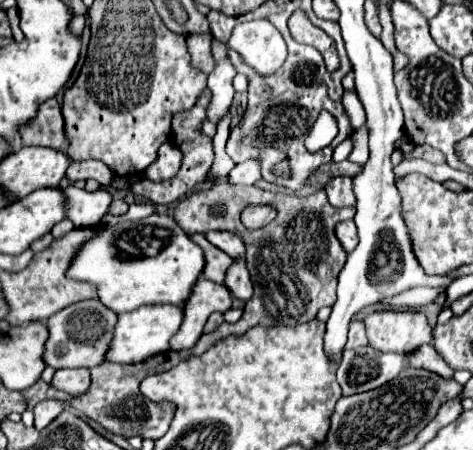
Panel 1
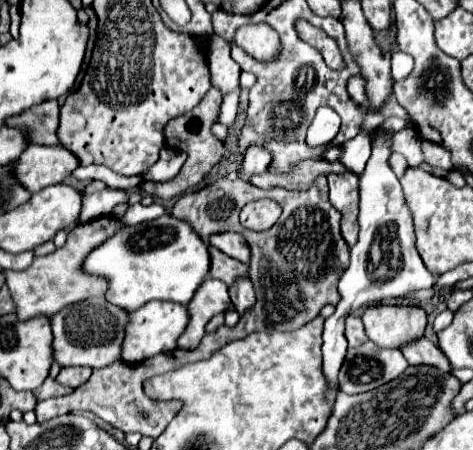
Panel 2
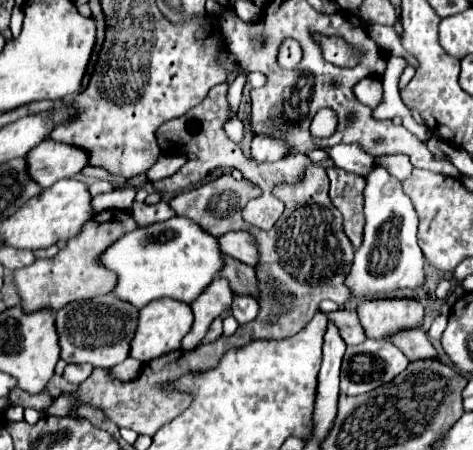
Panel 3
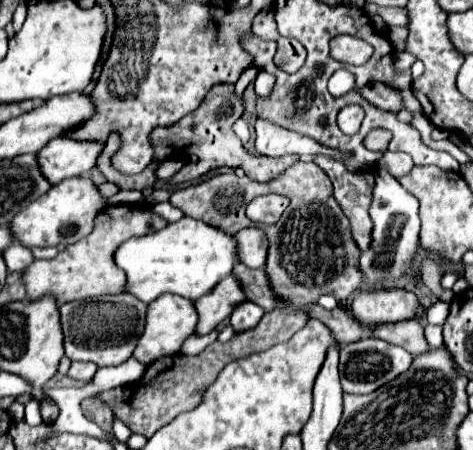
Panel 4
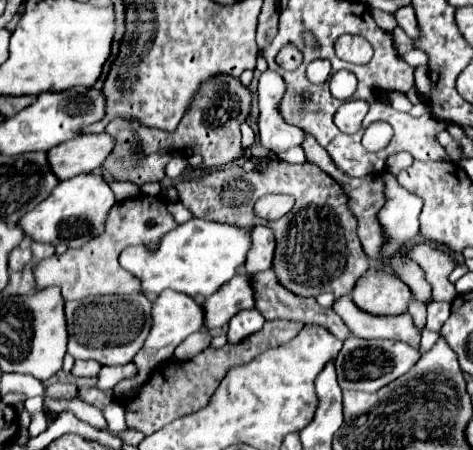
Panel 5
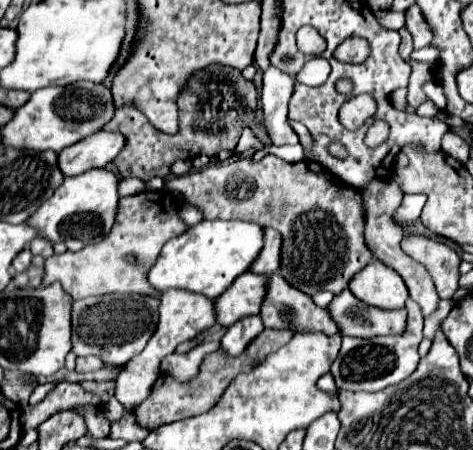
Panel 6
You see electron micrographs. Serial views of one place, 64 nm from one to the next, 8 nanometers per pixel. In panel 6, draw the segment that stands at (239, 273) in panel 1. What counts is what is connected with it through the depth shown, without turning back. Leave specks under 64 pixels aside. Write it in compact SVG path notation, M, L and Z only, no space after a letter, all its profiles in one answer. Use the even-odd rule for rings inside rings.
M246 316L244 320L238 320L226 330L220 348L226 350L230 356L238 356L244 352L250 340L254 340L262 330L264 330L264 324L260 316Z

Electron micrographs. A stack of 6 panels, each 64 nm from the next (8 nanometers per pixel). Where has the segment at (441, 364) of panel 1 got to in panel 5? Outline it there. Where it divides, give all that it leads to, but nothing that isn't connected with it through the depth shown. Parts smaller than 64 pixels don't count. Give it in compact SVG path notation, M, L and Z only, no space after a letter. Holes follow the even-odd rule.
M342 296L334 302L336 314L346 322L350 332L358 338L384 338L384 340L400 340L412 344L412 348L420 348L420 330L412 324L410 314L400 316L370 316L358 310L350 296Z

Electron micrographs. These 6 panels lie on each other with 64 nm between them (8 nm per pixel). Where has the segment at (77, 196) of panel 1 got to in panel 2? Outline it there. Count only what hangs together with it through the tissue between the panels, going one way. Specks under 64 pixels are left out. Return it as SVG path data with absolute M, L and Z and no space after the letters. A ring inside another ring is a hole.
M102 190L102 192L94 192L94 194L86 194L80 192L80 196L84 196L84 204L80 210L80 222L86 224L88 220L96 220L96 216L108 216L112 212L112 208L120 202L128 202L128 194L122 190Z

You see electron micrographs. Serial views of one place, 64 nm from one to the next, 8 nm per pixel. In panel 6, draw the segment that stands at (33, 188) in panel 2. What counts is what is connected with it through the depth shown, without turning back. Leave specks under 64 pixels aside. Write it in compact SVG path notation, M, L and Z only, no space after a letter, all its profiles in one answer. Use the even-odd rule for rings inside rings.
M100 130L92 136L86 136L84 140L76 142L76 144L64 148L58 154L60 172L64 172L64 176L78 176L92 168L104 168L106 164L110 164L116 158L116 154L122 150L122 146L124 146L122 134Z

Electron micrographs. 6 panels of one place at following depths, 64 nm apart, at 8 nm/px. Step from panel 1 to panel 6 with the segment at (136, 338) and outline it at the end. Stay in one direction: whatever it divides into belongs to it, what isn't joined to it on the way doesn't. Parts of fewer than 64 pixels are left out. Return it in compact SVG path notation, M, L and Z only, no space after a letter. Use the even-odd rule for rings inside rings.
M164 290L160 296L160 308L158 308L158 326L154 336L150 338L148 346L134 356L124 372L120 372L120 376L116 378L116 388L114 396L126 406L126 410L136 408L150 392L152 384L156 382L156 376L160 374L160 364L162 360L172 354L176 350L176 346L180 342L186 342L198 334L202 334L206 328L210 328L214 324L214 310L212 310L212 300L194 292L186 292L186 290Z

